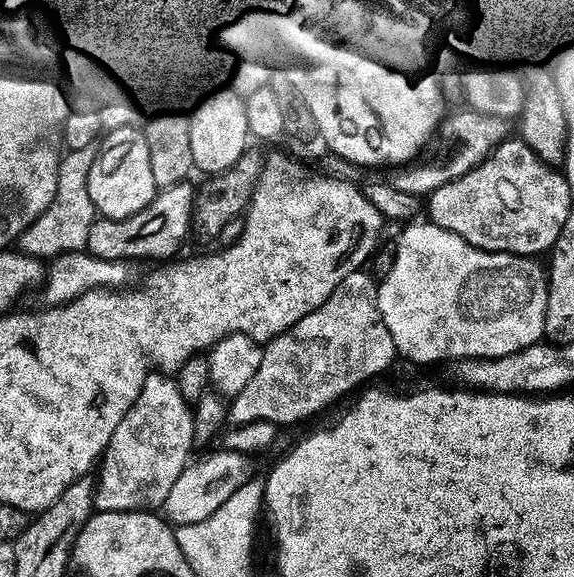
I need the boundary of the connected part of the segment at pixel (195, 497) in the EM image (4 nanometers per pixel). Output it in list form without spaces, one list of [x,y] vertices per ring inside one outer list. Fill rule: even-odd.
[[[219,447],[216,453],[197,457],[183,468],[181,475],[177,475],[177,483],[173,483],[169,495],[165,495],[163,500],[162,516],[172,526],[192,525],[209,519],[209,515],[213,515],[213,511],[217,511],[217,507],[221,507],[221,503],[225,503],[225,499],[233,495],[233,491],[237,491],[244,483],[252,480],[252,458],[246,453]]]

